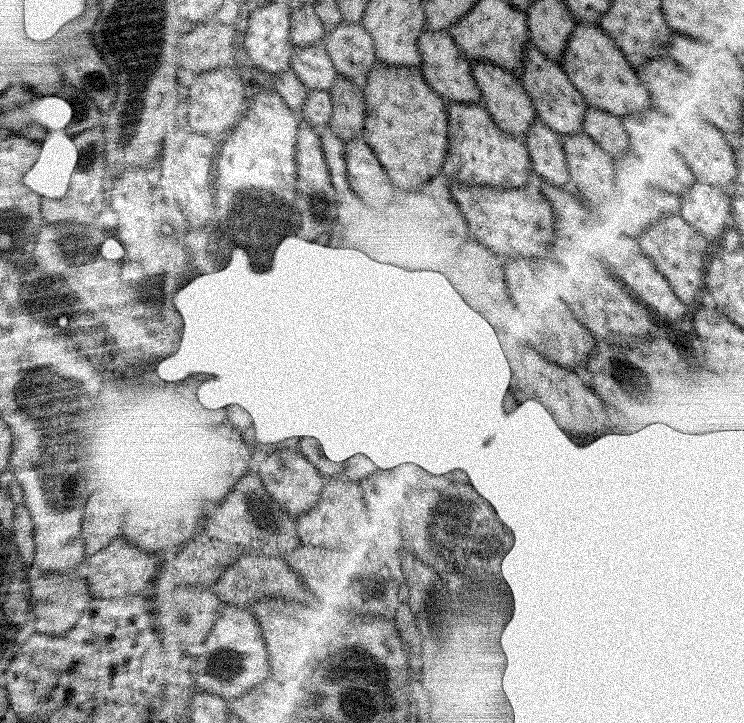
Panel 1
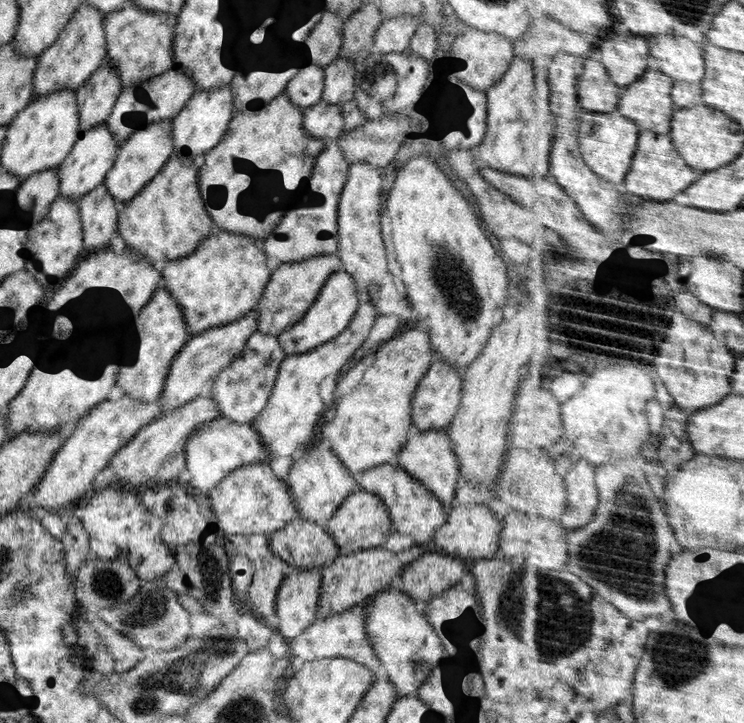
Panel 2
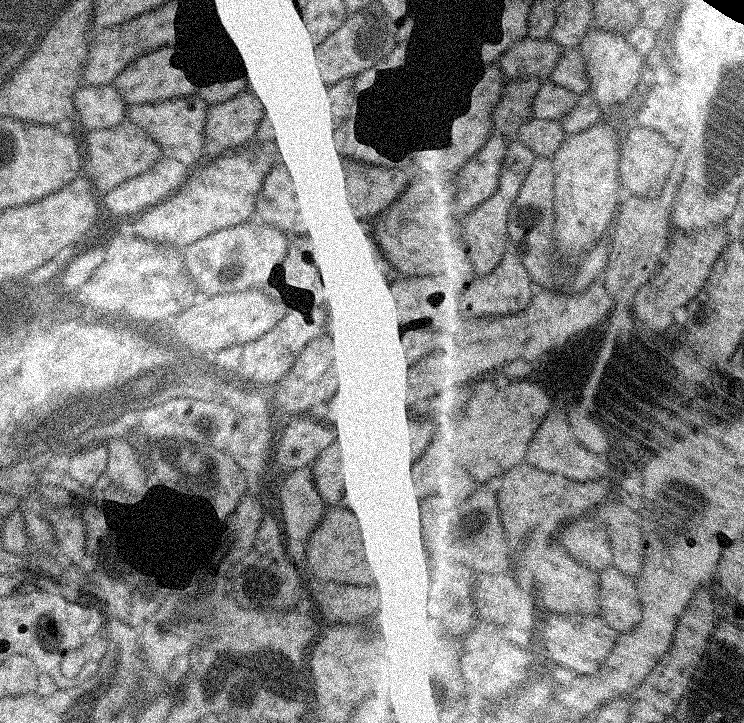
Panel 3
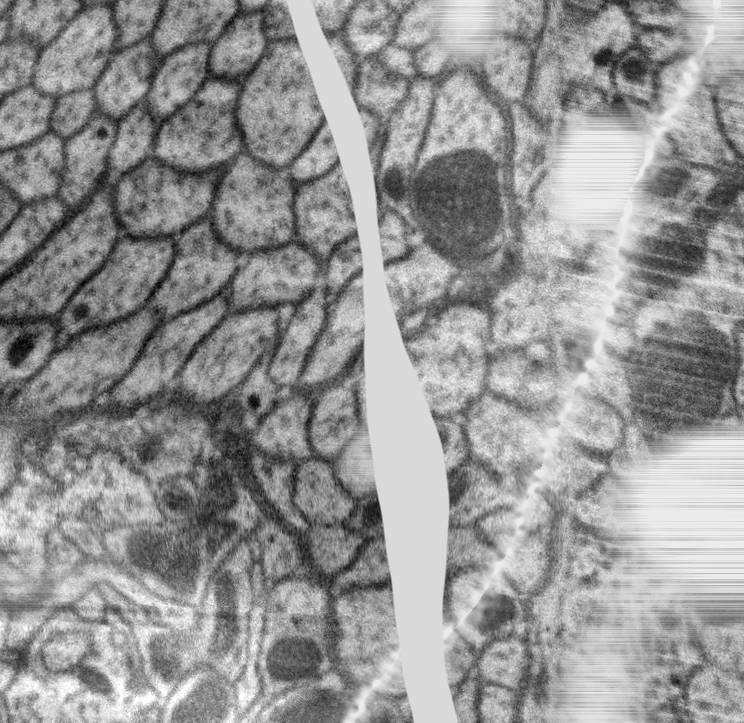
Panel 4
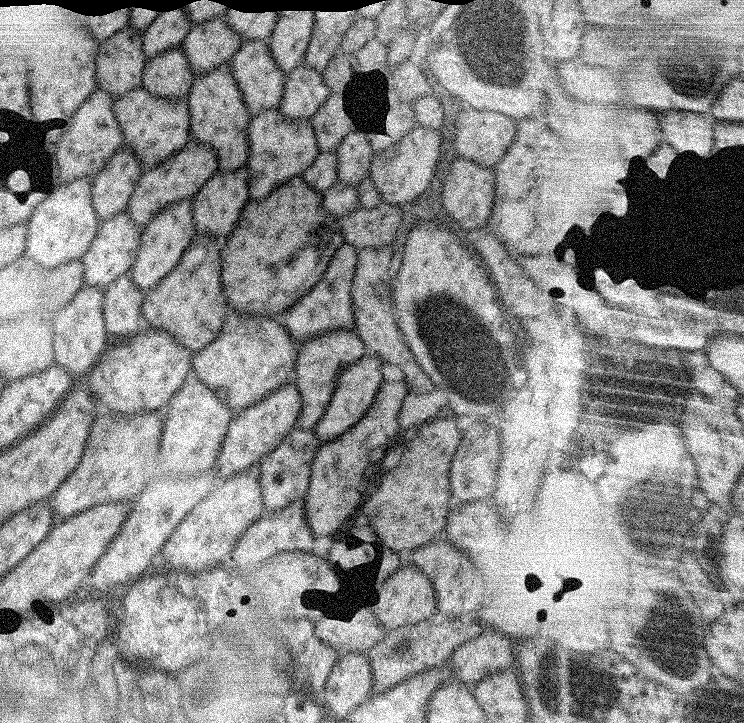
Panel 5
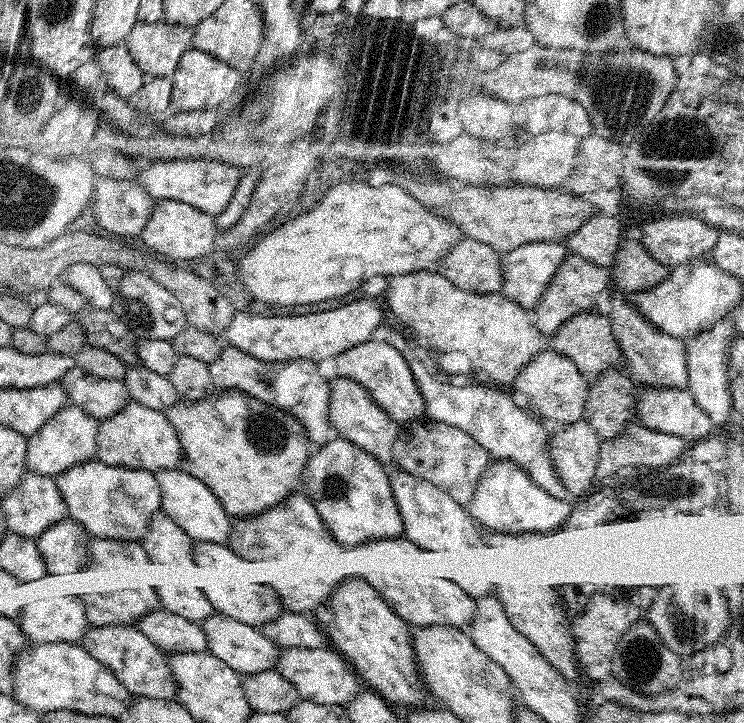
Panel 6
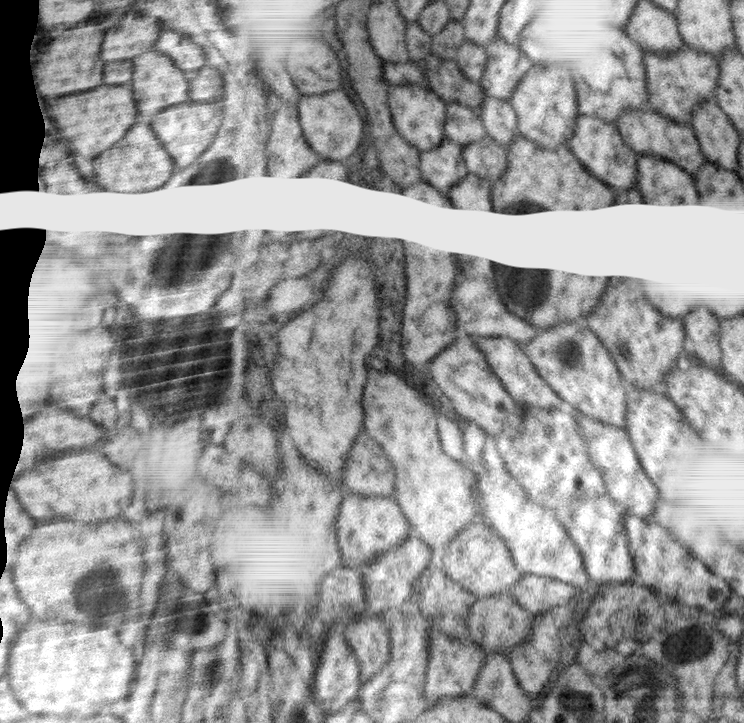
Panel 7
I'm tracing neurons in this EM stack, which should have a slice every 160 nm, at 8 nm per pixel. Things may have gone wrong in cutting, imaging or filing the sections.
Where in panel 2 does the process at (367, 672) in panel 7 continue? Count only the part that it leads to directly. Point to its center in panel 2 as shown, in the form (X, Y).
(430, 575)

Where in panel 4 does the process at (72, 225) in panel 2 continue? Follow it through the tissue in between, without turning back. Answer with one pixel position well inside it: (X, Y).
(86, 153)

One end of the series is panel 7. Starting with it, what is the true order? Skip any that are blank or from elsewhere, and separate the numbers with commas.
7, 6, 2, 5, 4, 1, 3

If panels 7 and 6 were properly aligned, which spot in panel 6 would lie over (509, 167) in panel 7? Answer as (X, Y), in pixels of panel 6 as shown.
(215, 420)

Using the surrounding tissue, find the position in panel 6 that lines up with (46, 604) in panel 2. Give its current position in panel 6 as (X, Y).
(662, 711)

